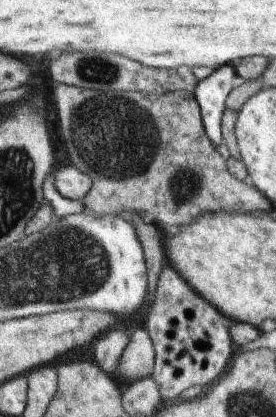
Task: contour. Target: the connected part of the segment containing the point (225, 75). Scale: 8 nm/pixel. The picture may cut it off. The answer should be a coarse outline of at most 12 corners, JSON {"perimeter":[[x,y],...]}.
{"perimeter":[[223,64],[192,91],[214,146],[222,143],[219,124],[234,69]]}

